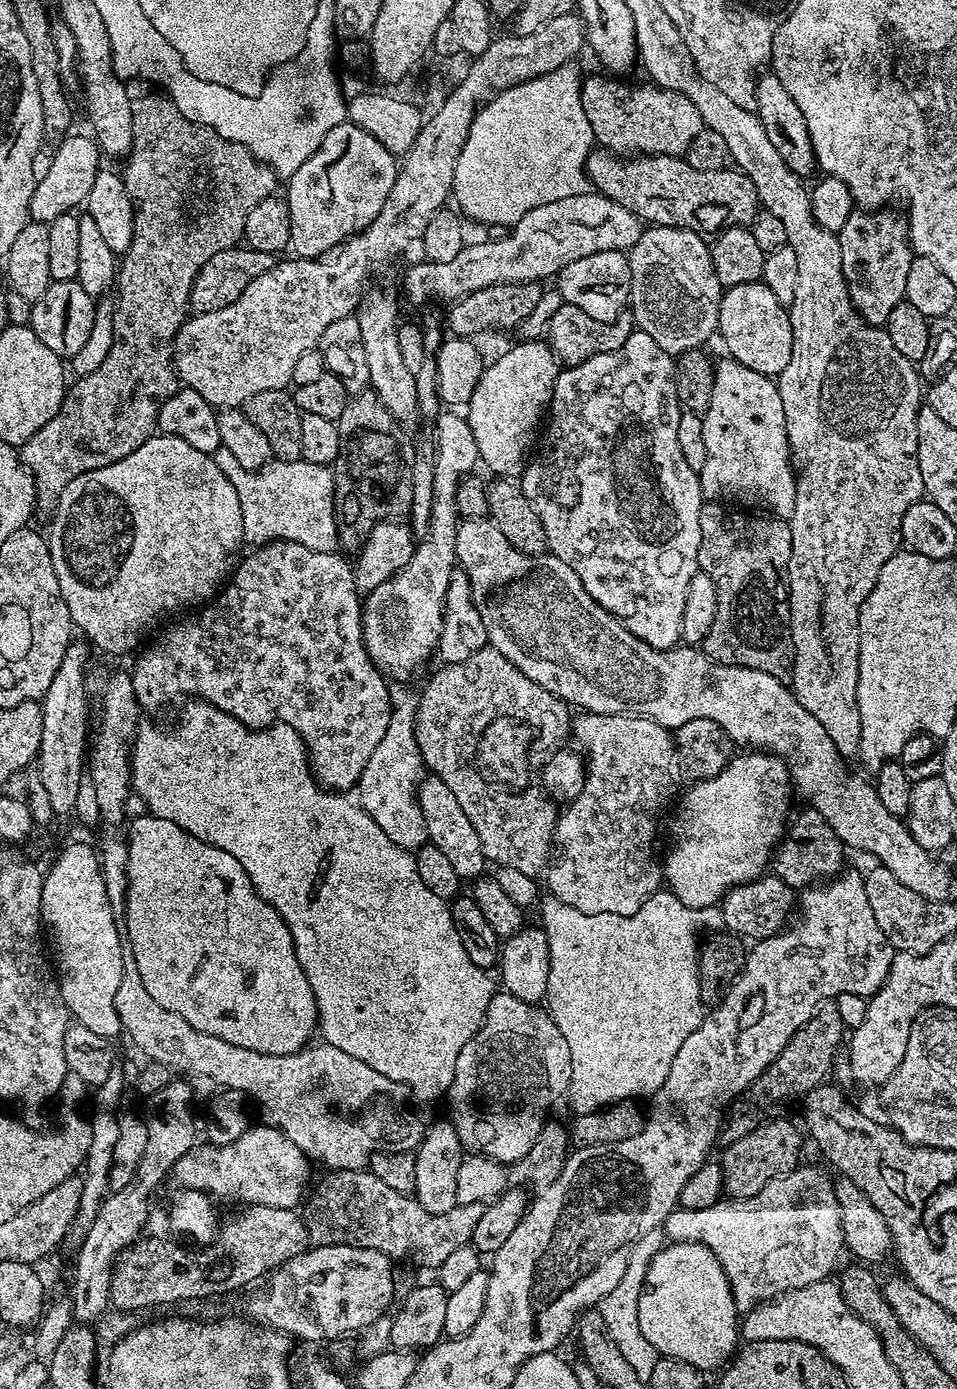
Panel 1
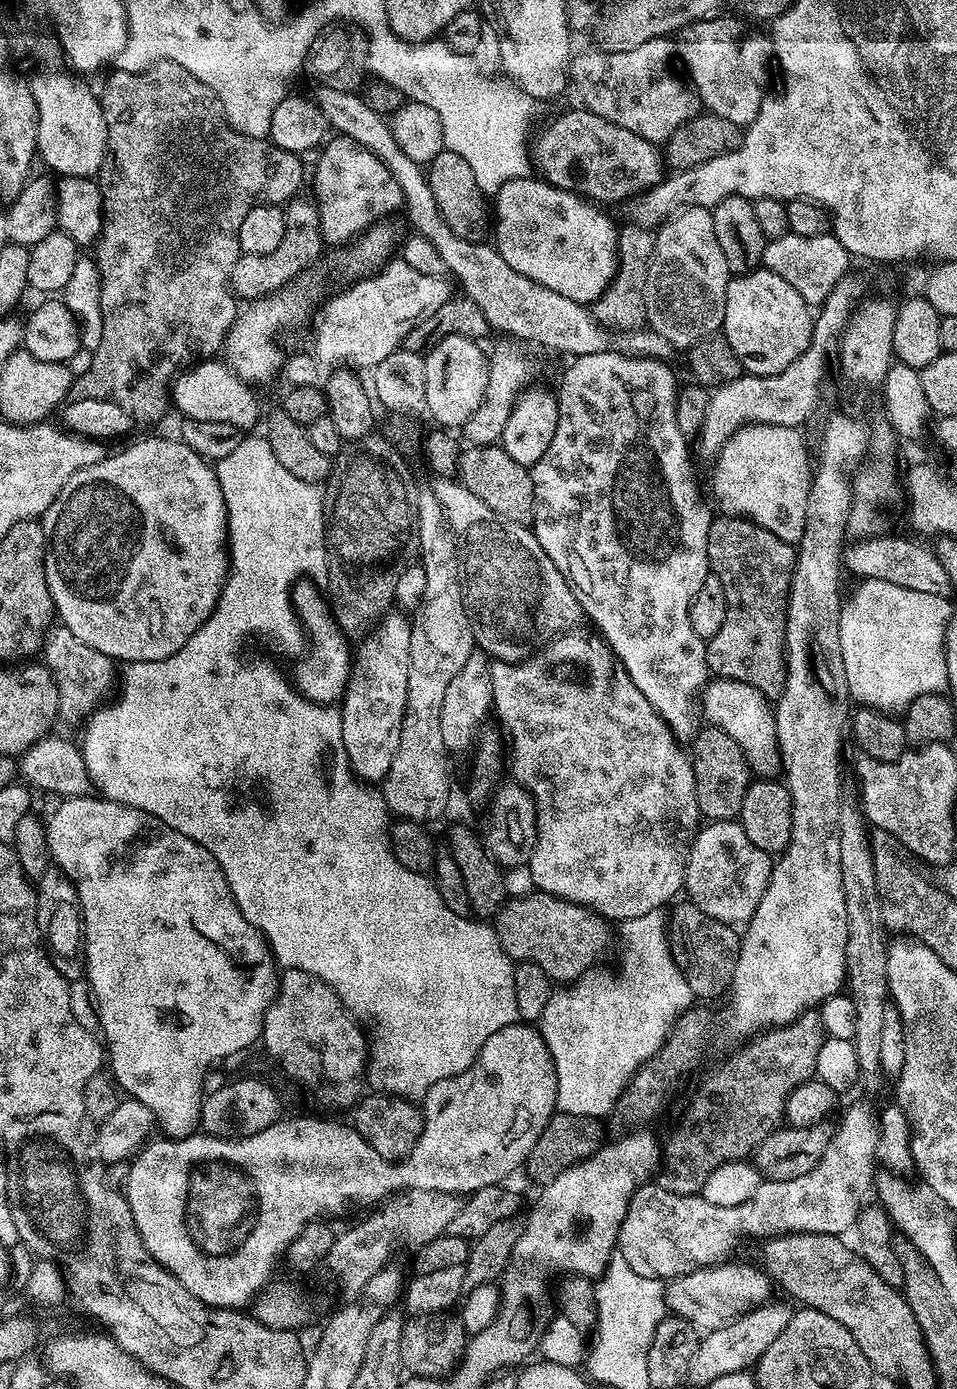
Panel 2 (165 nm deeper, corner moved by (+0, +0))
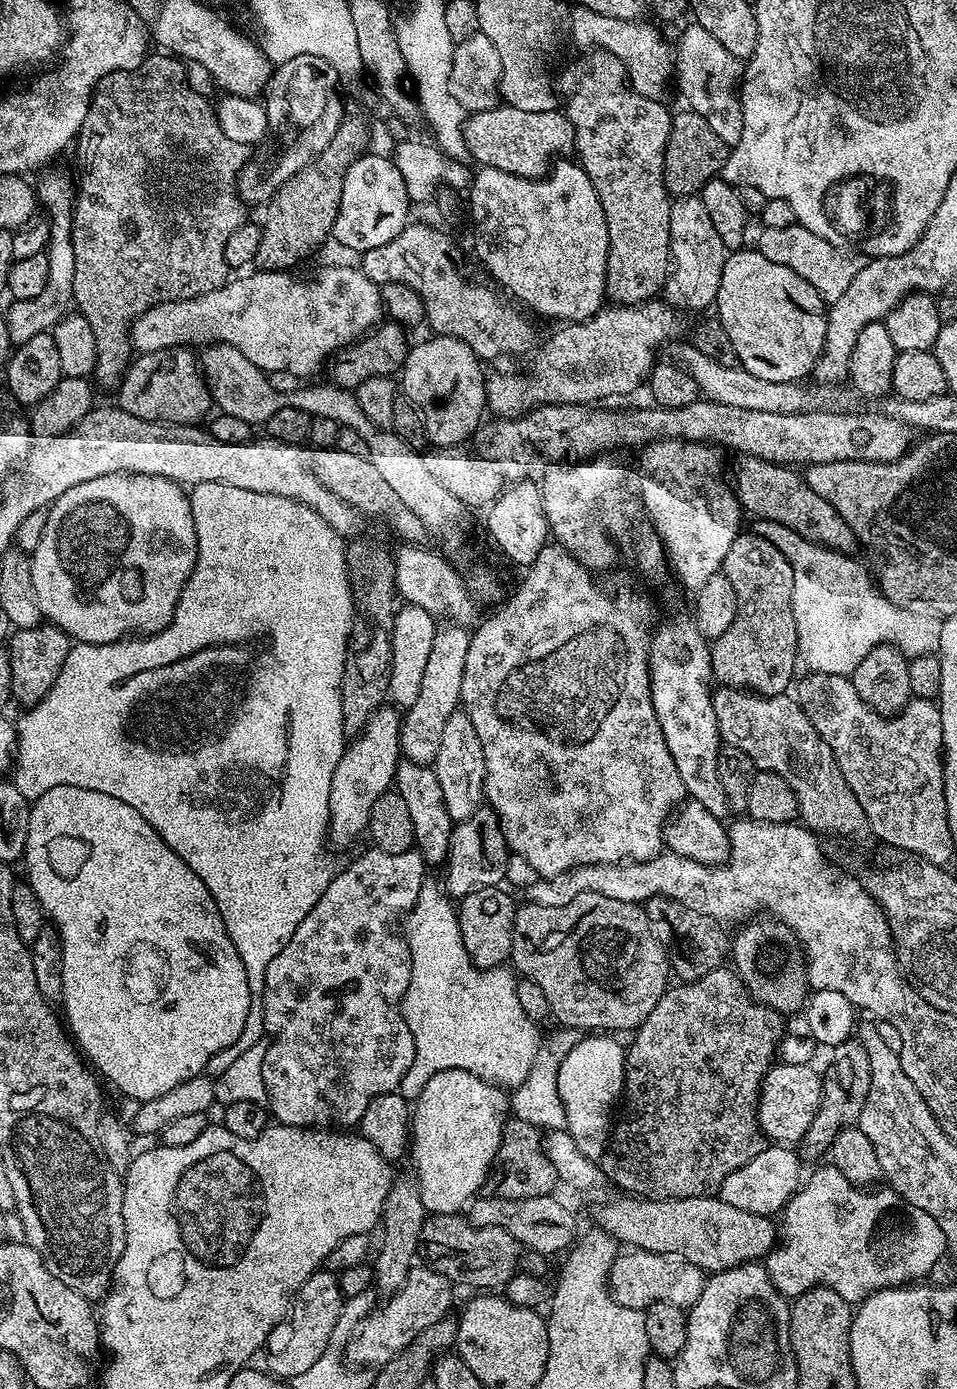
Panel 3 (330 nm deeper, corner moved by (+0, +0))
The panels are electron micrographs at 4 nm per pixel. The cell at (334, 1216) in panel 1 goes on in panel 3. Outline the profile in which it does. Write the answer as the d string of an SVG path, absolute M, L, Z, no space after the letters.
M484 1194L471 1201L466 1215L476 1227L501 1227L514 1236L517 1245L530 1251L540 1251L542 1255L551 1257L552 1252L563 1253L578 1236L576 1220L572 1217L571 1210L562 1201L555 1200L556 1198L555 1195L549 1194L538 1198L511 1200Z

